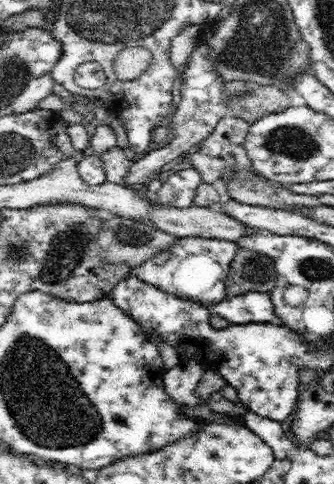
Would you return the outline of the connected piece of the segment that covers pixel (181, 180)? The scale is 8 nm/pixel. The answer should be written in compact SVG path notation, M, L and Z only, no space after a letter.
M194 166L176 170L161 185L154 202L168 207L190 207L190 205L194 205L192 199L202 182L202 174Z

